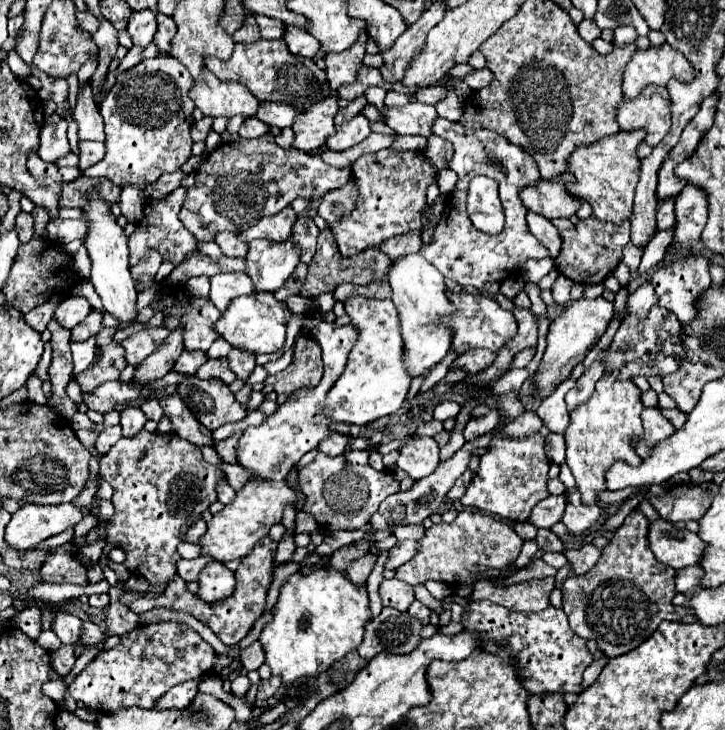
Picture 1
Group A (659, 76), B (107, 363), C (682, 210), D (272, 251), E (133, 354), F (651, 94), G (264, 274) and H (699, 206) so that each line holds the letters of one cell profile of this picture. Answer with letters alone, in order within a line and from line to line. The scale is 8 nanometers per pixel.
A
B
C H
D G
E
F

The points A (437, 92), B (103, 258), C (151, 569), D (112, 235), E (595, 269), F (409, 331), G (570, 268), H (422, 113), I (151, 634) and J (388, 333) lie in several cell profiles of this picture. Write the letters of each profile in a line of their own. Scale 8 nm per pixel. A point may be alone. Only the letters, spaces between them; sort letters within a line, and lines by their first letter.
A
B D
C
E G
F
H
I
J

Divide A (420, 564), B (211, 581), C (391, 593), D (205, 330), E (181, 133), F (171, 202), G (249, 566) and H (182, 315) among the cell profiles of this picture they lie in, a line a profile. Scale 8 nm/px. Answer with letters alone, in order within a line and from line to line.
A
B
C
D H
E
F
G

